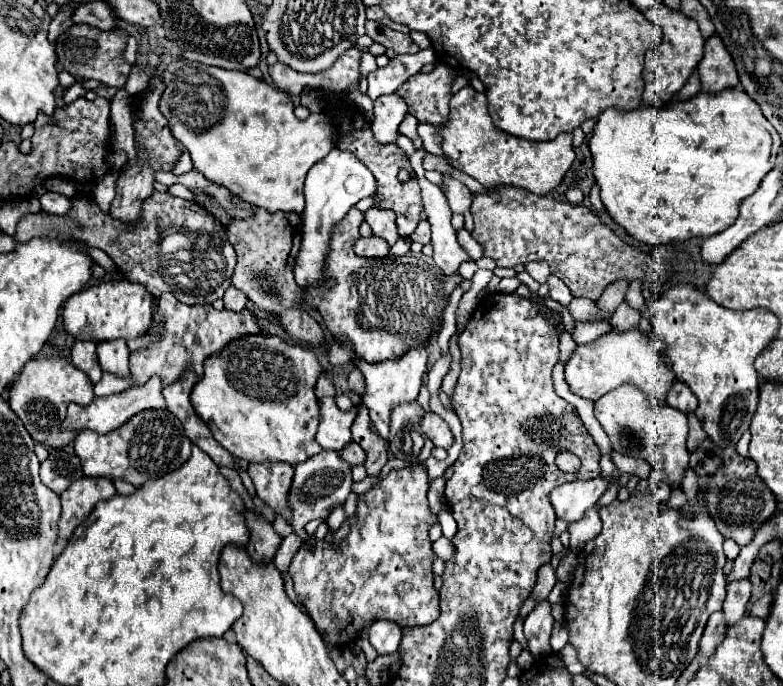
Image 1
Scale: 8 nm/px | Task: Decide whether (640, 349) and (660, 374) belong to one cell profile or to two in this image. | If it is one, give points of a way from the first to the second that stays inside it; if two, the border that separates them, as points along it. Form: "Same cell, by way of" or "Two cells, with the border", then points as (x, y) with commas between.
Same cell, by way of (658, 373)

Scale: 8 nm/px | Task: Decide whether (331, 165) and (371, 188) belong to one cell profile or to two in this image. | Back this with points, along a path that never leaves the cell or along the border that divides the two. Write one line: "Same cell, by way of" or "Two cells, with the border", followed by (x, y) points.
Same cell, by way of (348, 163)

